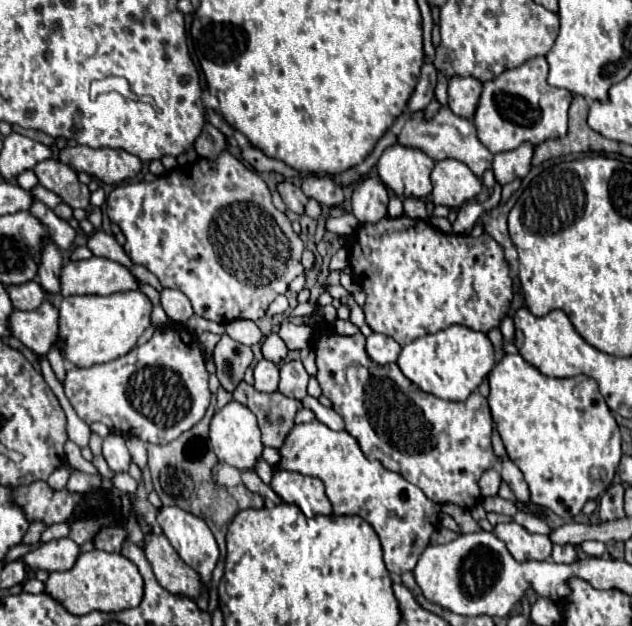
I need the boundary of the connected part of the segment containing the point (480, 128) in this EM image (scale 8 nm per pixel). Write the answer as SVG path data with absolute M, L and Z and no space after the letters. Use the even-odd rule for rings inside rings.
M535 56L525 64L505 70L491 82L483 84L475 114L471 122L477 128L479 140L489 148L489 152L507 152L523 142L539 144L543 140L561 138L567 134L567 110L571 104L571 92L547 84L547 60Z

